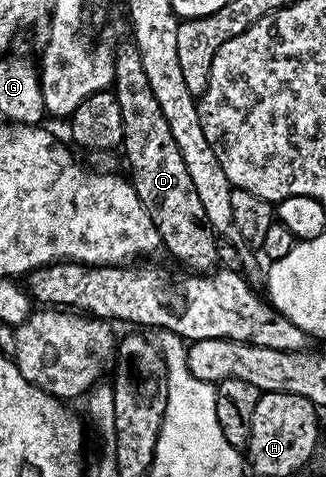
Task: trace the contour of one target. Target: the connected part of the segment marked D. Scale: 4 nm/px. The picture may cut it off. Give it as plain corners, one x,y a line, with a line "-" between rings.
133,41
114,47
112,90
116,101
120,101
120,113
124,116
124,137
120,151
126,154
126,163
130,166
128,178
136,189
136,197
140,197
140,205
148,209
148,217
152,217
152,225
156,225
162,247
170,250
171,257
179,259
187,267
187,272
213,272
219,266
219,240
200,205
180,148
168,129
159,102
148,85
143,62
140,61
140,51

